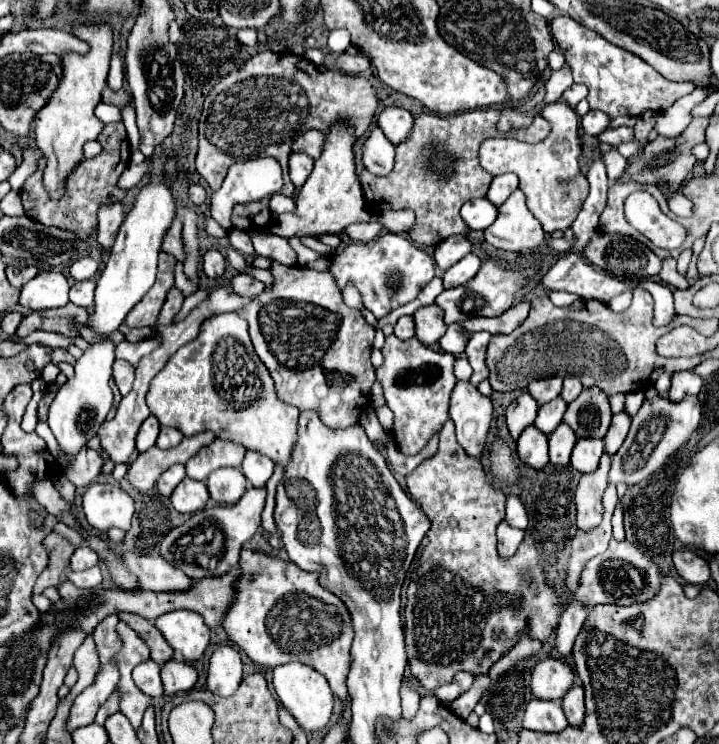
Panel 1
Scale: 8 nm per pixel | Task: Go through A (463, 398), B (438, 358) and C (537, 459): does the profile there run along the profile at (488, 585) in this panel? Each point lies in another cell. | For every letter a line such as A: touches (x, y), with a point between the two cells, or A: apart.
A: touches (458, 441)
B: touches (442, 427)
C: apart

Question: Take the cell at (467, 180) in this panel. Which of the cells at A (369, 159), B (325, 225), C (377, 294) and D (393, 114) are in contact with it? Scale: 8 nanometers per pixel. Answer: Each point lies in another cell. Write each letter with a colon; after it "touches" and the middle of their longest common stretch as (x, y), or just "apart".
A: touches (384, 174)
B: touches (385, 210)
C: touches (415, 243)
D: touches (409, 132)

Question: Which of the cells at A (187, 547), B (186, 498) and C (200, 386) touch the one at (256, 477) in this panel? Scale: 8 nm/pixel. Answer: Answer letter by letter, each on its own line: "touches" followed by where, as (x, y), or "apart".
A: touches (255, 486)
B: apart
C: touches (262, 454)

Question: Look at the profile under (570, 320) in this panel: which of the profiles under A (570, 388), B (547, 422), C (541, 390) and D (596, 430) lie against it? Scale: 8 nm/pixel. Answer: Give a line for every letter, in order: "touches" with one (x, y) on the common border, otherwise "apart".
A: touches (577, 377)
B: apart
C: touches (543, 378)
D: touches (598, 387)

